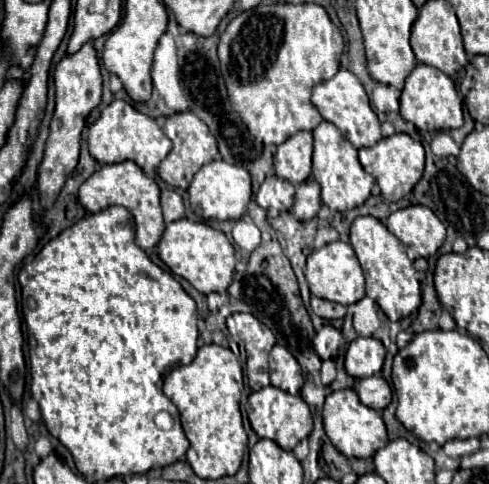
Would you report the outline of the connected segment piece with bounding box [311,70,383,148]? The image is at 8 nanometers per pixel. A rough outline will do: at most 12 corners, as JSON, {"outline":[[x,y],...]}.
{"outline":[[349,70],[313,88],[311,102],[355,146],[383,136]]}

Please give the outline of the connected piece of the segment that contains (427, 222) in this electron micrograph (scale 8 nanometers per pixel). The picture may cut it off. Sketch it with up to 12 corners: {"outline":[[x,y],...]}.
{"outline":[[421,204],[393,212],[387,228],[411,260],[433,256],[445,226]]}

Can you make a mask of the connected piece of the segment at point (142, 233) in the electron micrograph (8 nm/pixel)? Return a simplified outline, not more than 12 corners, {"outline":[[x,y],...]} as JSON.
{"outline":[[135,162],[107,164],[79,188],[87,212],[135,216],[137,246],[159,244],[159,186]]}

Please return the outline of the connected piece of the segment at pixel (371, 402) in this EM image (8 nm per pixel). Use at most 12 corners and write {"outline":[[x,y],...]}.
{"outline":[[379,374],[361,378],[357,390],[365,406],[381,412],[393,398]]}

